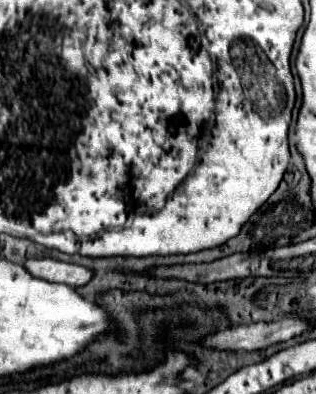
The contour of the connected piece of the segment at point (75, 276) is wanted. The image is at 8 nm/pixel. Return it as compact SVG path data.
M27 259L23 263L25 271L53 281L53 283L65 283L71 287L83 287L91 281L91 271L81 267L81 265L73 265L73 263L63 263L63 261L55 261L55 259Z

